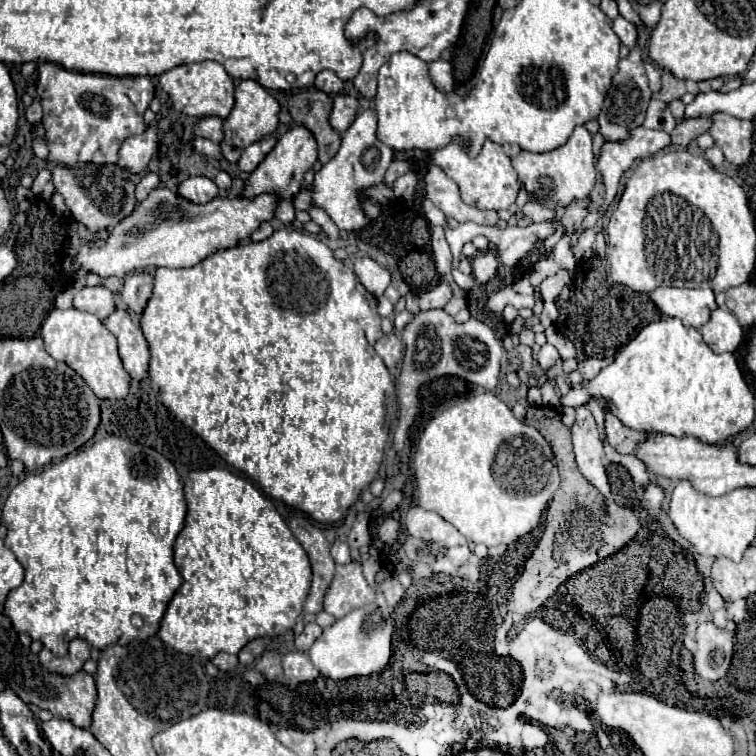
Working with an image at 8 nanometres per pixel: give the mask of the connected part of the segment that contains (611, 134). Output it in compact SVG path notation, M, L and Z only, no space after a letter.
M636 43L628 57L620 59L618 63L618 71L612 77L612 85L606 93L602 111L598 115L598 123L600 123L600 133L604 137L604 141L626 141L630 137L630 131L640 127L644 123L646 117L646 109L652 97L652 91L648 89L648 77L646 77L646 69L644 69L644 59L642 59L644 51L642 47Z

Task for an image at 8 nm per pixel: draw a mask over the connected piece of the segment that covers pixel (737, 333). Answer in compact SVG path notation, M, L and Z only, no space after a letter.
M716 309L700 333L714 353L736 351L742 341L742 327L728 309Z

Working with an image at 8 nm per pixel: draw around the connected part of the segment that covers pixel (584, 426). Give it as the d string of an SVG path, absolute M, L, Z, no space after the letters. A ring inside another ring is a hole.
M586 407L576 409L576 423L572 425L572 443L576 453L576 463L580 473L604 495L608 497L608 473L604 467L604 445L596 431L596 421Z

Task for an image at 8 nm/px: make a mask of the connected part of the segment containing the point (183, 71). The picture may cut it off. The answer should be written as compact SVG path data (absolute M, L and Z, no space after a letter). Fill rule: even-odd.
M200 61L200 63L190 63L190 65L180 65L174 67L160 77L162 89L170 95L172 105L190 115L190 117L220 117L226 119L232 105L234 105L234 83L232 77L224 71L224 67L216 61Z

